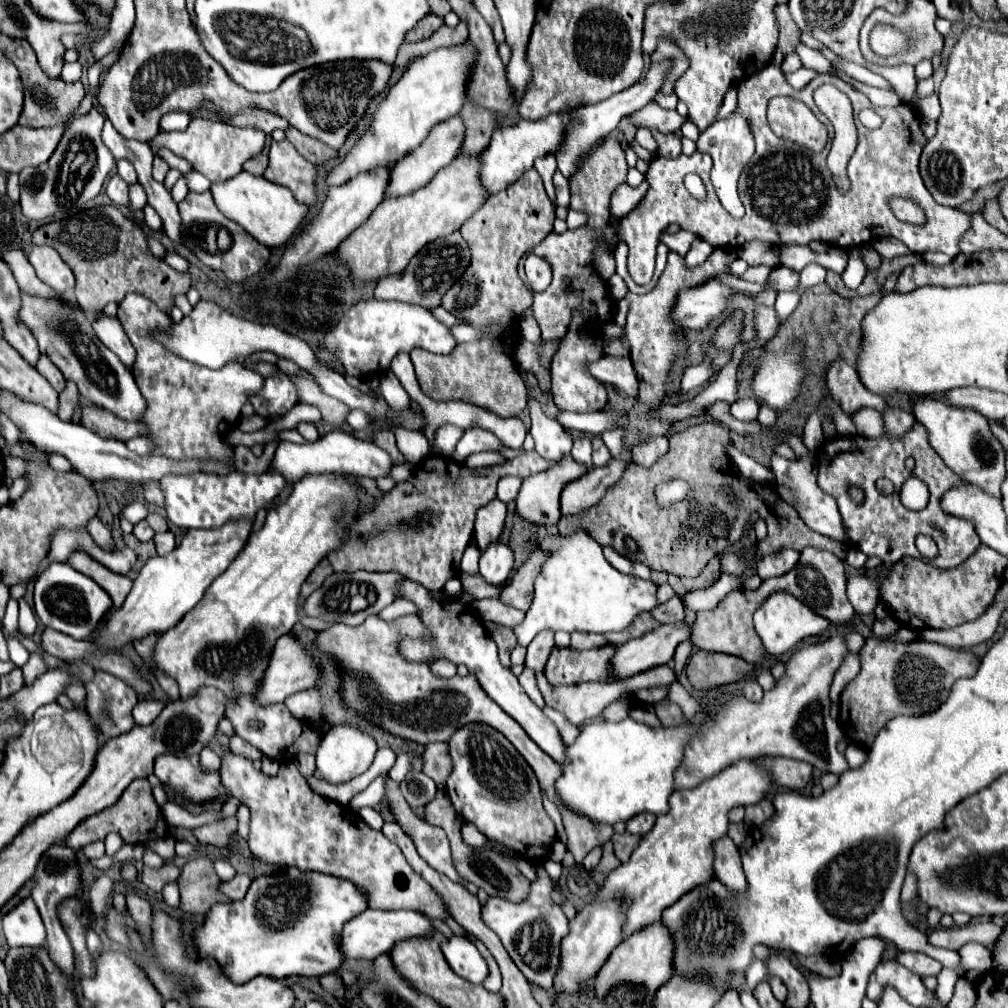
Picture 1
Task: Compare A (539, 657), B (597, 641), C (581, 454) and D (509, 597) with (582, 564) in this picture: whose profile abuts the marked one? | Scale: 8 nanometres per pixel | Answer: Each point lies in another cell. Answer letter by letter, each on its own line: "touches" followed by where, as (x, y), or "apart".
A: touches (540, 632)
B: touches (587, 632)
C: apart
D: touches (535, 577)

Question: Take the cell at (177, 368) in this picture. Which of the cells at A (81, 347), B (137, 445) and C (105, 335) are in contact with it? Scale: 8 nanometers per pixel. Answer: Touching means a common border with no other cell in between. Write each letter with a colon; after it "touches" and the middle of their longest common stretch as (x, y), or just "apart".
A: touches (141, 393)
B: touches (153, 442)
C: touches (129, 340)

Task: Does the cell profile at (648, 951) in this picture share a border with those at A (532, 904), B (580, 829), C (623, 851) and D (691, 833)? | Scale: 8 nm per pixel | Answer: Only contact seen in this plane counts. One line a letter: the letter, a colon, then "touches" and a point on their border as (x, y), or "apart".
A: apart
B: apart
C: apart
D: touches (640, 929)

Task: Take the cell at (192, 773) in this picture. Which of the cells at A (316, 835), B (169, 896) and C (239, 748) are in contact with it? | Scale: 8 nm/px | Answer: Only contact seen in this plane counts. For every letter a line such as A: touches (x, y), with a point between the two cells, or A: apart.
A: touches (223, 785)
B: apart
C: apart

